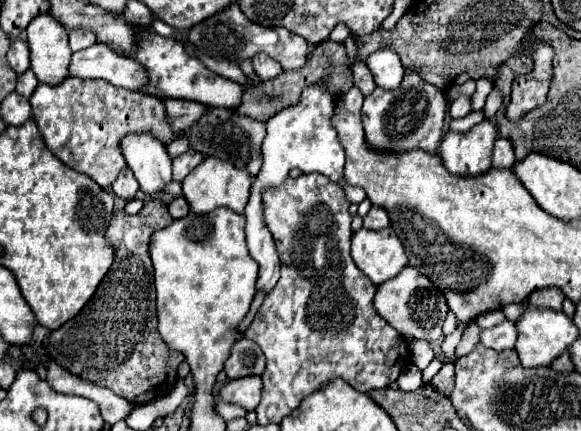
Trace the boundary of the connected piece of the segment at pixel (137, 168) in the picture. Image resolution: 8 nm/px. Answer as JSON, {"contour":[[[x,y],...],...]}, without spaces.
{"contour":[[[150,132],[124,136],[124,140],[120,140],[120,152],[140,182],[142,192],[156,196],[164,184],[172,180],[172,160],[166,154],[166,146]]]}

